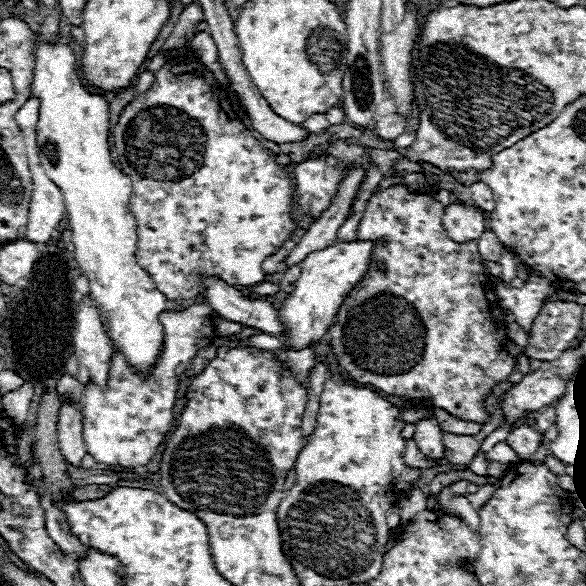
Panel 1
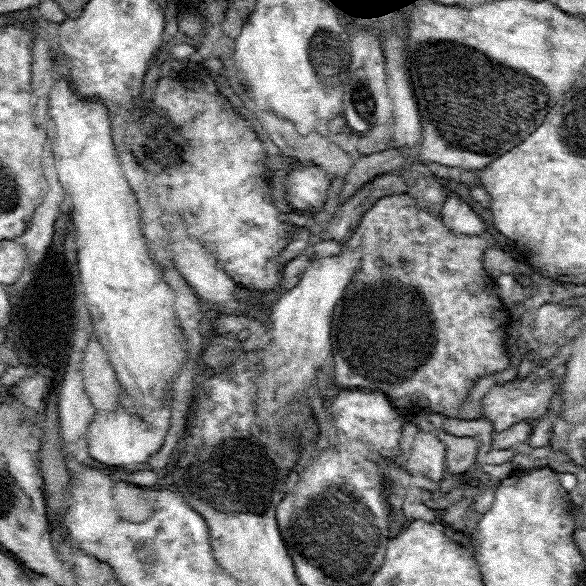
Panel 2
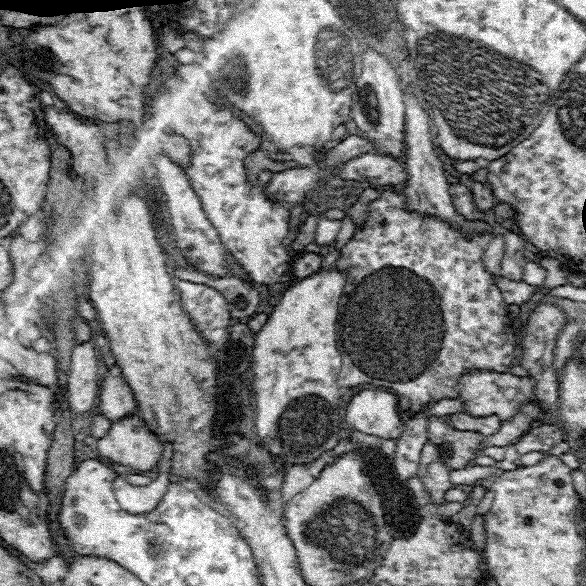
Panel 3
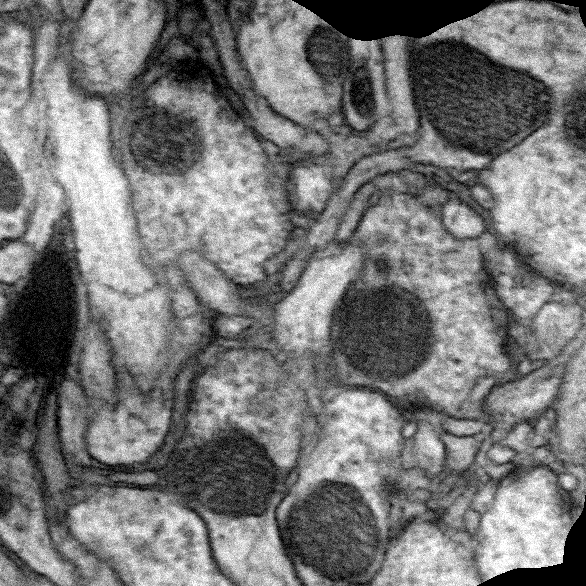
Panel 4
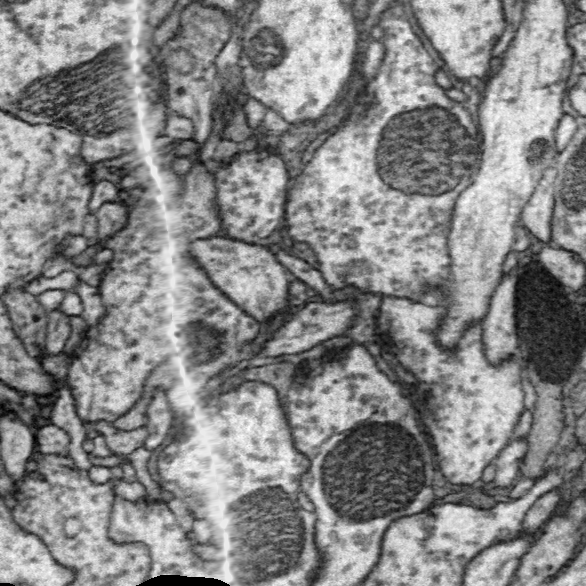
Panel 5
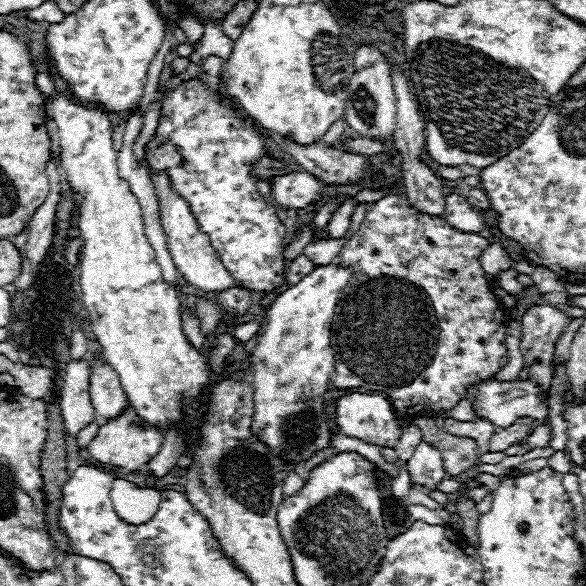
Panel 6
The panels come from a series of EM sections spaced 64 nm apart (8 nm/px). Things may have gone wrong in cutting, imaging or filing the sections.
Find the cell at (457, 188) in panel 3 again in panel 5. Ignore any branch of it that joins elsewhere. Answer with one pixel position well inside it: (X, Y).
(111, 218)

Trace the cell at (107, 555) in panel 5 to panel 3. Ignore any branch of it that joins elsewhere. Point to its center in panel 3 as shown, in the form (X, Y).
(537, 547)

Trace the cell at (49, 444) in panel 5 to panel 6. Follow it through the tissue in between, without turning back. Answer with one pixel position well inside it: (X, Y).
(509, 437)

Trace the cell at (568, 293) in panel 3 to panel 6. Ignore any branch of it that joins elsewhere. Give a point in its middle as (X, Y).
(583, 301)

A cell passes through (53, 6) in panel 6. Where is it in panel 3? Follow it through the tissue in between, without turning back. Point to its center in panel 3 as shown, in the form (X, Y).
(19, 20)

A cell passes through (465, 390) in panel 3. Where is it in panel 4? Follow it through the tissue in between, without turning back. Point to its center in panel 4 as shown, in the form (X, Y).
(516, 402)

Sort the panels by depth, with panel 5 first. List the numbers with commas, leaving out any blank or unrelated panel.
5, 1, 4, 2, 6, 3

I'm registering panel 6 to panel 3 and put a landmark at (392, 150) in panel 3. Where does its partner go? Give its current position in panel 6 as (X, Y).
(388, 156)

